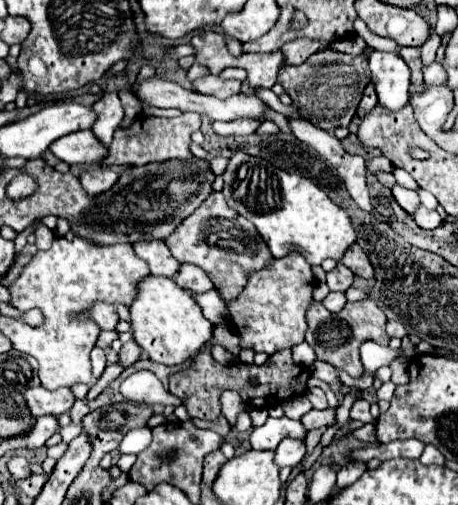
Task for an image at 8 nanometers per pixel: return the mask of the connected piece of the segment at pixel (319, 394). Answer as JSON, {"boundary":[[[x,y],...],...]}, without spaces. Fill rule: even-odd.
{"boundary":[[[317,387],[317,389],[309,389],[305,395],[307,395],[307,399],[311,401],[311,405],[313,405],[315,409],[327,409],[327,407],[329,407],[323,389],[319,389],[319,387]]]}

